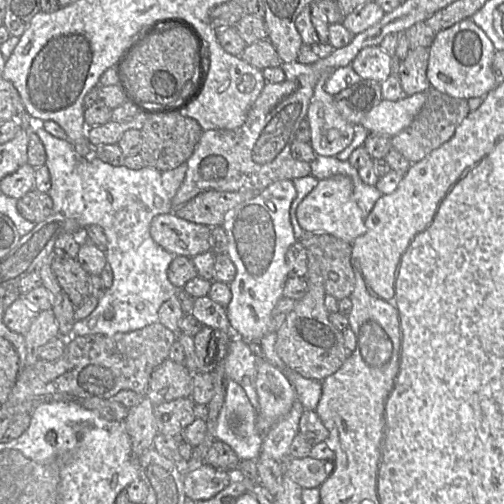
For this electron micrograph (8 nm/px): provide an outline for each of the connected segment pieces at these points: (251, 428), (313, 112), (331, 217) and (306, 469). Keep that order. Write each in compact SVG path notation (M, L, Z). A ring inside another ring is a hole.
M227 380L223 407L217 418L214 437L228 444L240 460L257 461L264 437L256 427L257 410L243 387Z
M325 69L321 73L307 111L310 145L317 156L336 157L354 137L354 125L340 115L334 96L324 90L324 84L334 70Z
M342 174L319 180L298 205L296 217L304 231L329 234L349 243L366 233L365 219L353 195L353 182Z
M289 458L283 466L301 488L319 488L333 471L333 461L306 458Z

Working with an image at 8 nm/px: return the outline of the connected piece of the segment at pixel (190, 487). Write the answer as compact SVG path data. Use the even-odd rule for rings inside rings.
M202 464L184 471L183 482L187 498L209 500L226 488L231 481L230 472Z

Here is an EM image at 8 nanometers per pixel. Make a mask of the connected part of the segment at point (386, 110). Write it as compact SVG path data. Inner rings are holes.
M419 92L396 101L383 99L363 117L359 124L369 133L393 137L412 123L422 109L426 97L426 92Z

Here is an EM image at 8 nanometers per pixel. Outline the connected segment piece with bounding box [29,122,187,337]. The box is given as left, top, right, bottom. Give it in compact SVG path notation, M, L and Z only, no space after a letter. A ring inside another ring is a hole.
M36 122L29 130L35 131L45 148L45 165L51 179L48 194L53 200L54 213L75 220L80 228L99 225L107 238L105 254L114 275L113 284L87 318L74 322L74 337L126 333L157 323L159 308L177 291L167 276L175 255L152 239L150 224L155 216L173 212L172 199L184 181L187 164L166 171L149 166L139 170L114 166L96 156L80 158L73 143L48 133L42 122Z

